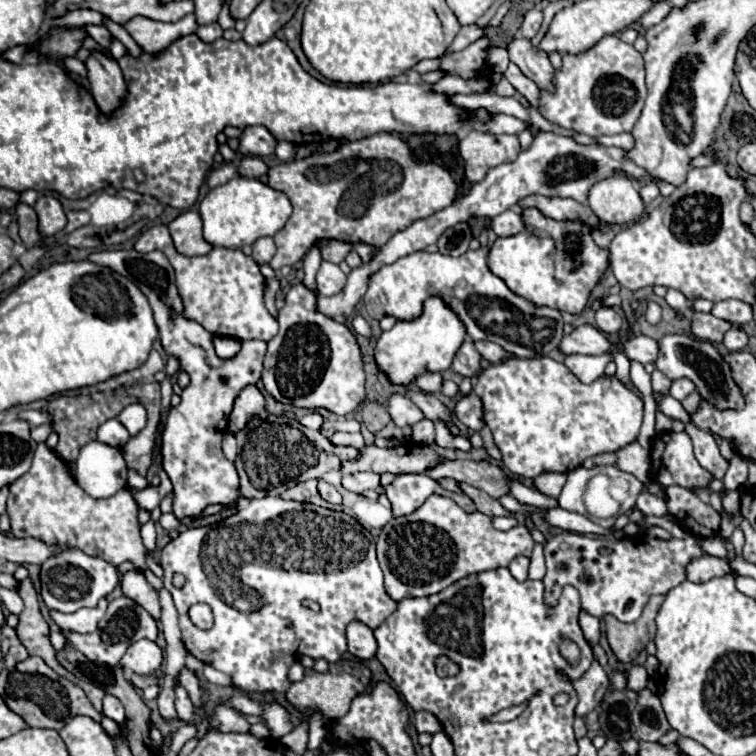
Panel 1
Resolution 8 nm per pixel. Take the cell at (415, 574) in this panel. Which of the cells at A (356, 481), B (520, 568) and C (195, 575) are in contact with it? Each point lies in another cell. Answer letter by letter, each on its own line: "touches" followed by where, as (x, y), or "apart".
A: apart
B: touches (516, 557)
C: touches (382, 573)

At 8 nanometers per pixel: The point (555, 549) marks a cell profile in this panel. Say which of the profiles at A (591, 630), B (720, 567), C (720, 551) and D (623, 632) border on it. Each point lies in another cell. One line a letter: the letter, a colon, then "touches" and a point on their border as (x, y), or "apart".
A: touches (590, 614)
B: touches (691, 561)
C: touches (702, 546)
D: touches (640, 614)

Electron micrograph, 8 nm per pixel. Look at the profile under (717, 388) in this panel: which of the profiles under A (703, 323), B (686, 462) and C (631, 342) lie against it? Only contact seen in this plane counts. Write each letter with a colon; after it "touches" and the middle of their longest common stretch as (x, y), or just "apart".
A: touches (701, 339)
B: apart
C: touches (659, 350)

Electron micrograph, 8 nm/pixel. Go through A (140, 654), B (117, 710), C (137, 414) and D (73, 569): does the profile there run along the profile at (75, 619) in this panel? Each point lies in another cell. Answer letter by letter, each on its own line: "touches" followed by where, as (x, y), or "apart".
A: apart
B: apart
C: apart
D: touches (77, 609)

